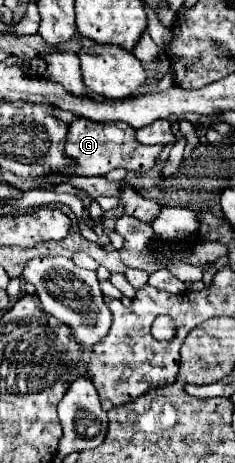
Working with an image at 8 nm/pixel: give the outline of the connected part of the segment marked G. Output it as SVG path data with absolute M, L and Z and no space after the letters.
M76 119L70 123L70 131L68 131L68 141L64 147L64 155L68 155L68 159L74 161L74 169L62 169L62 171L54 171L42 179L34 179L40 183L48 183L52 187L62 185L66 181L66 175L82 175L82 177L90 177L90 175L106 175L110 169L122 167L126 171L148 171L156 165L156 159L162 153L162 145L154 145L154 147L144 147L142 143L136 141L136 129L130 127L124 121L116 121L116 123L88 123L88 119Z

